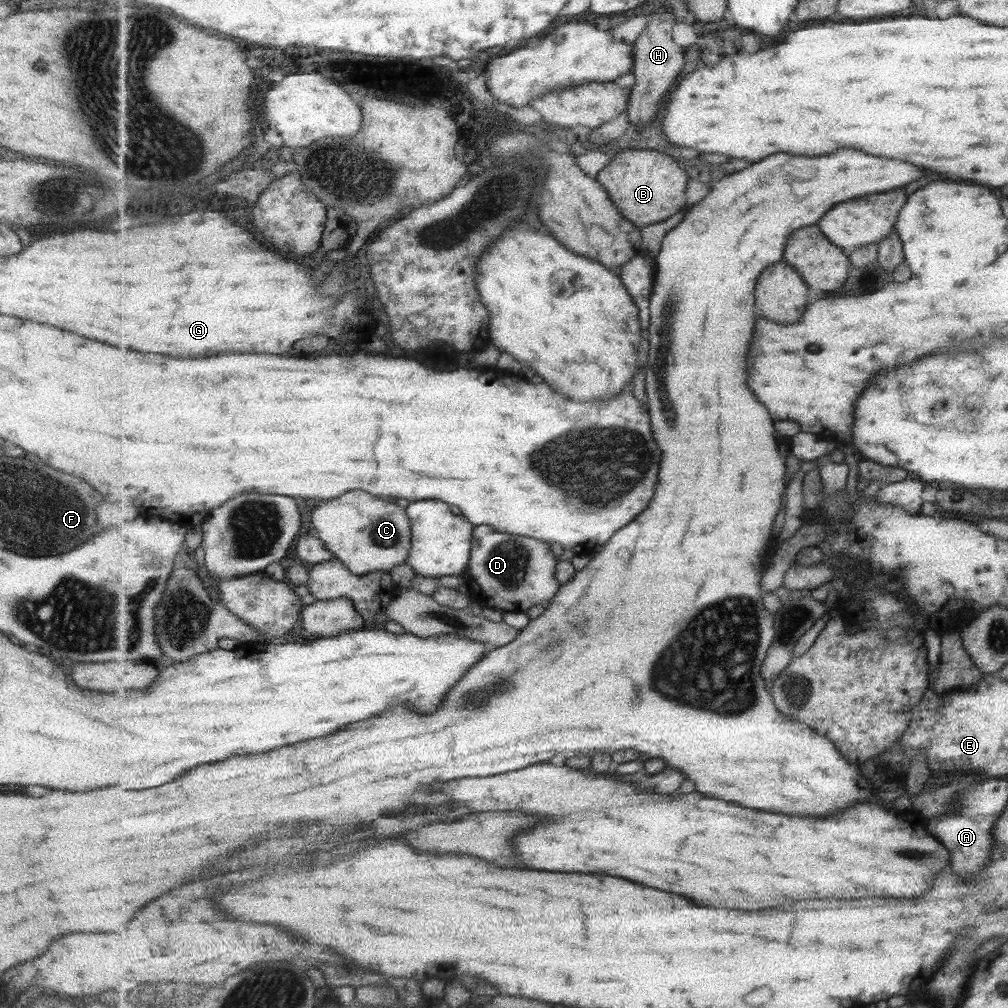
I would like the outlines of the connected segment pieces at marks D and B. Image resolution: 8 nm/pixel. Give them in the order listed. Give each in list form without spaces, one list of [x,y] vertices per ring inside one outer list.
[[[487,525],[477,526],[467,570],[473,600],[504,612],[526,613],[533,606],[546,606],[562,587],[556,575],[559,563],[547,542],[496,531]]]
[[[633,149],[633,152],[619,154],[611,162],[611,166],[607,166],[599,174],[599,182],[609,190],[613,202],[621,206],[621,214],[625,214],[625,218],[629,218],[641,229],[650,224],[666,221],[687,204],[687,172],[675,158],[655,150]]]

